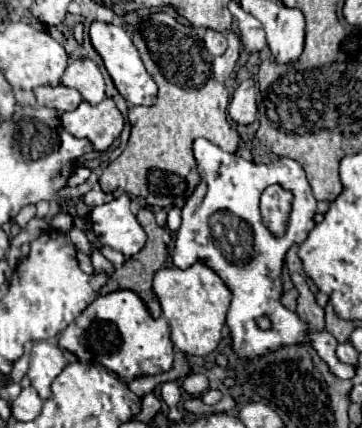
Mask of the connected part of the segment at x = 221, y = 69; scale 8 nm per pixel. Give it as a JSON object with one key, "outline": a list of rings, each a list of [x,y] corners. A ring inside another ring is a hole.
{"outline":[[[226,31],[226,39],[228,39],[228,49],[222,57],[216,57],[214,63],[212,63],[212,71],[214,71],[214,77],[218,81],[226,81],[234,67],[236,67],[236,61],[240,57],[240,49],[242,49],[242,43],[240,43],[240,35],[236,31]]]}

